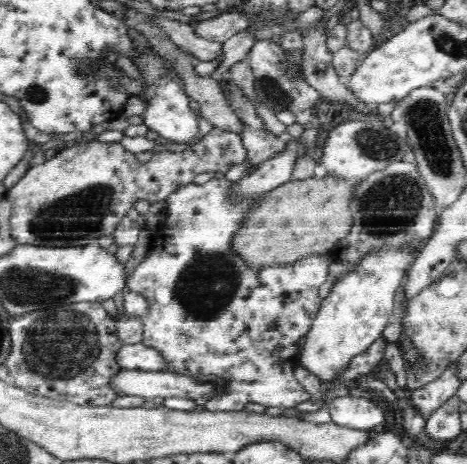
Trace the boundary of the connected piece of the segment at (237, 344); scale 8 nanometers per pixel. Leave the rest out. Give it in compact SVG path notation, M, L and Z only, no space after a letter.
M227 177L221 179L211 179L204 185L195 185L189 183L180 189L174 190L165 199L167 204L168 216L159 228L155 231L154 245L149 256L139 262L133 270L128 273L126 281L127 290L136 294L141 294L148 303L147 311L141 316L144 323L143 342L147 345L155 346L155 349L161 349L166 358L170 361L169 369L183 375L193 376L202 374L214 374L218 377L230 379L229 390L231 395L226 398L217 398L208 400L205 409L211 412L239 412L243 411L243 406L247 403L260 403L265 406L279 408L297 407L306 405L309 402L309 391L297 382L293 376L293 367L296 367L299 360L299 349L295 346L301 336L305 336L311 327L312 319L319 309L322 299L318 296L319 287L327 281L329 277L329 264L331 260L326 261L321 253L308 254L305 258L297 258L295 261L283 262L283 265L255 266L253 262L246 261L243 254L235 251L235 237L239 231L245 227L246 217L256 208L256 205L266 196L266 193L240 193L237 190L237 182L227 180Z

